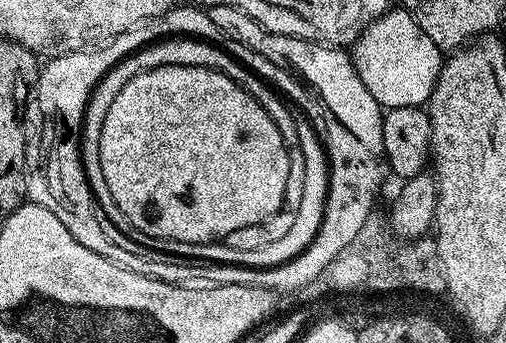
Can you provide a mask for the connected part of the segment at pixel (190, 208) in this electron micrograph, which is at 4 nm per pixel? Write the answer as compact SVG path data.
M164 65L136 73L136 77L129 79L120 89L120 93L116 93L116 101L108 105L108 114L104 116L104 125L100 129L100 169L104 169L104 182L108 184L108 193L112 193L112 201L116 201L120 213L128 217L131 228L148 237L169 239L174 245L178 243L214 245L219 241L225 241L228 233L233 233L235 229L244 229L244 225L256 225L272 217L277 211L283 210L285 203L282 202L287 202L288 199L286 193L288 149L284 145L284 137L280 137L280 129L276 129L276 121L272 121L264 105L260 105L260 101L256 101L252 93L240 89L240 85L232 81L232 77L207 67Z

